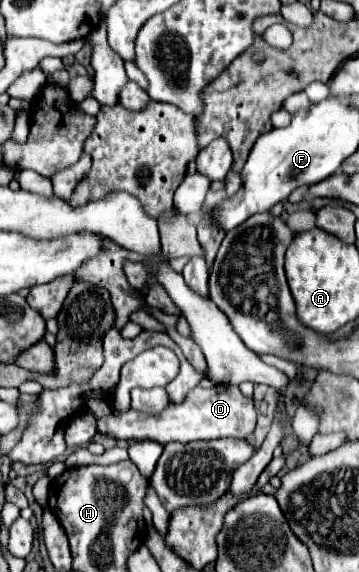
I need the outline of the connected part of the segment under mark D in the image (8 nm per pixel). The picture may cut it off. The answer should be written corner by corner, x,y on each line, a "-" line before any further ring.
217,385
217,387
195,387
183,403
167,405
161,415
147,415
135,409
129,411
113,411
107,417
97,421
97,433
107,435
111,439
151,439
161,445
169,441
191,443
197,439
249,439
257,421
257,411
253,407
253,399
245,397
235,385

